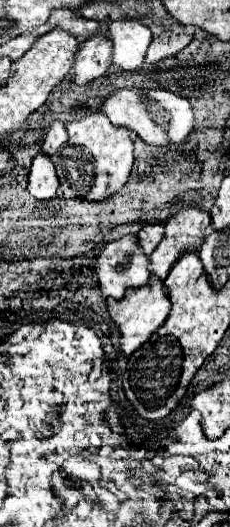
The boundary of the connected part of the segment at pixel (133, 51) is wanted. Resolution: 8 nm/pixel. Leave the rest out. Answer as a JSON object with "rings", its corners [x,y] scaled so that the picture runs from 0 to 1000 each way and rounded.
{"rings":[[[487,40],[470,47],[487,78],[487,123],[530,135],[591,135],[626,120],[626,104],[661,78],[661,63],[609,40]]]}

